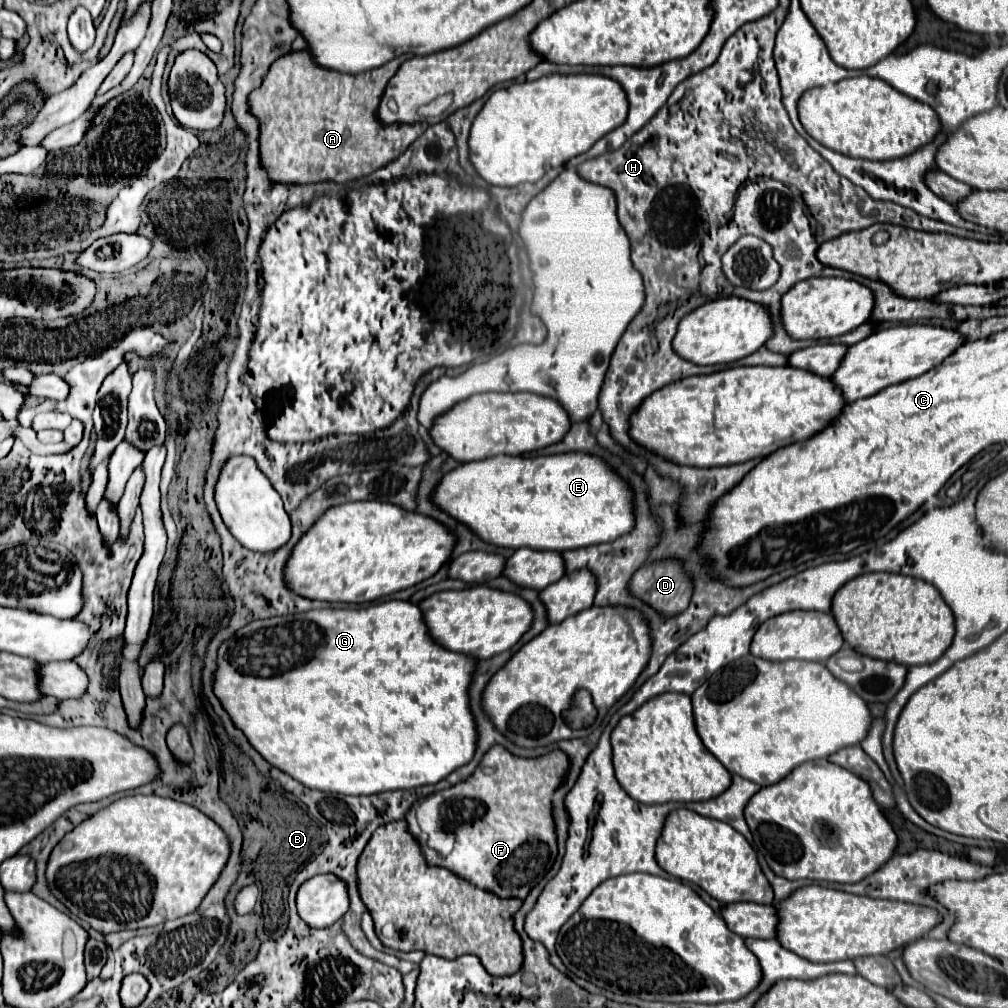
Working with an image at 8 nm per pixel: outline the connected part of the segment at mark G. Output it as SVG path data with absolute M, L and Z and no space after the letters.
M388 600L360 610L326 608L326 610L310 610L300 614L252 620L250 624L242 626L236 632L234 642L228 650L222 650L222 646L218 648L212 690L220 700L222 708L232 718L234 726L244 732L252 748L268 764L272 764L274 768L286 772L300 784L314 790L336 792L346 796L370 796L388 790L408 790L416 786L436 784L444 780L450 772L472 760L474 744L476 744L476 724L472 724L472 714L468 708L468 684L472 680L474 666L476 662L472 662L472 658L460 658L460 654L448 654L448 650L440 650L440 646L432 646L428 638L424 638L424 626L420 626L420 610L416 610L416 604L404 600Z

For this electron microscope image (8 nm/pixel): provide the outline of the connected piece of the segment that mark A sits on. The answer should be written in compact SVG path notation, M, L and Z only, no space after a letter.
M296 52L278 58L260 88L252 90L248 96L250 114L256 116L260 128L260 164L268 172L270 182L278 184L314 184L314 182L336 182L346 184L350 180L358 180L360 176L368 176L374 170L390 164L406 148L428 128L426 122L418 124L400 124L400 126L382 126L376 118L376 108L380 104L380 96L388 84L388 80L396 74L400 64L410 56L398 56L392 62L362 72L362 74L342 74L334 70L324 70L316 66L310 54Z

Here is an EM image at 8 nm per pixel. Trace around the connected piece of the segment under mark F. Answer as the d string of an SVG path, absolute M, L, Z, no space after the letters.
M492 746L480 760L476 774L444 790L442 810L450 814L450 820L454 818L452 822L458 828L450 830L454 834L454 850L450 852L450 856L448 858L434 856L434 864L448 868L456 876L472 882L476 888L492 892L500 898L524 900L528 896L528 890L532 890L532 886L536 886L544 878L544 874L552 868L558 854L556 830L552 820L552 792L556 790L556 786L560 786L566 772L568 772L568 756L562 750L554 750L540 758L518 758L512 756L504 746Z

